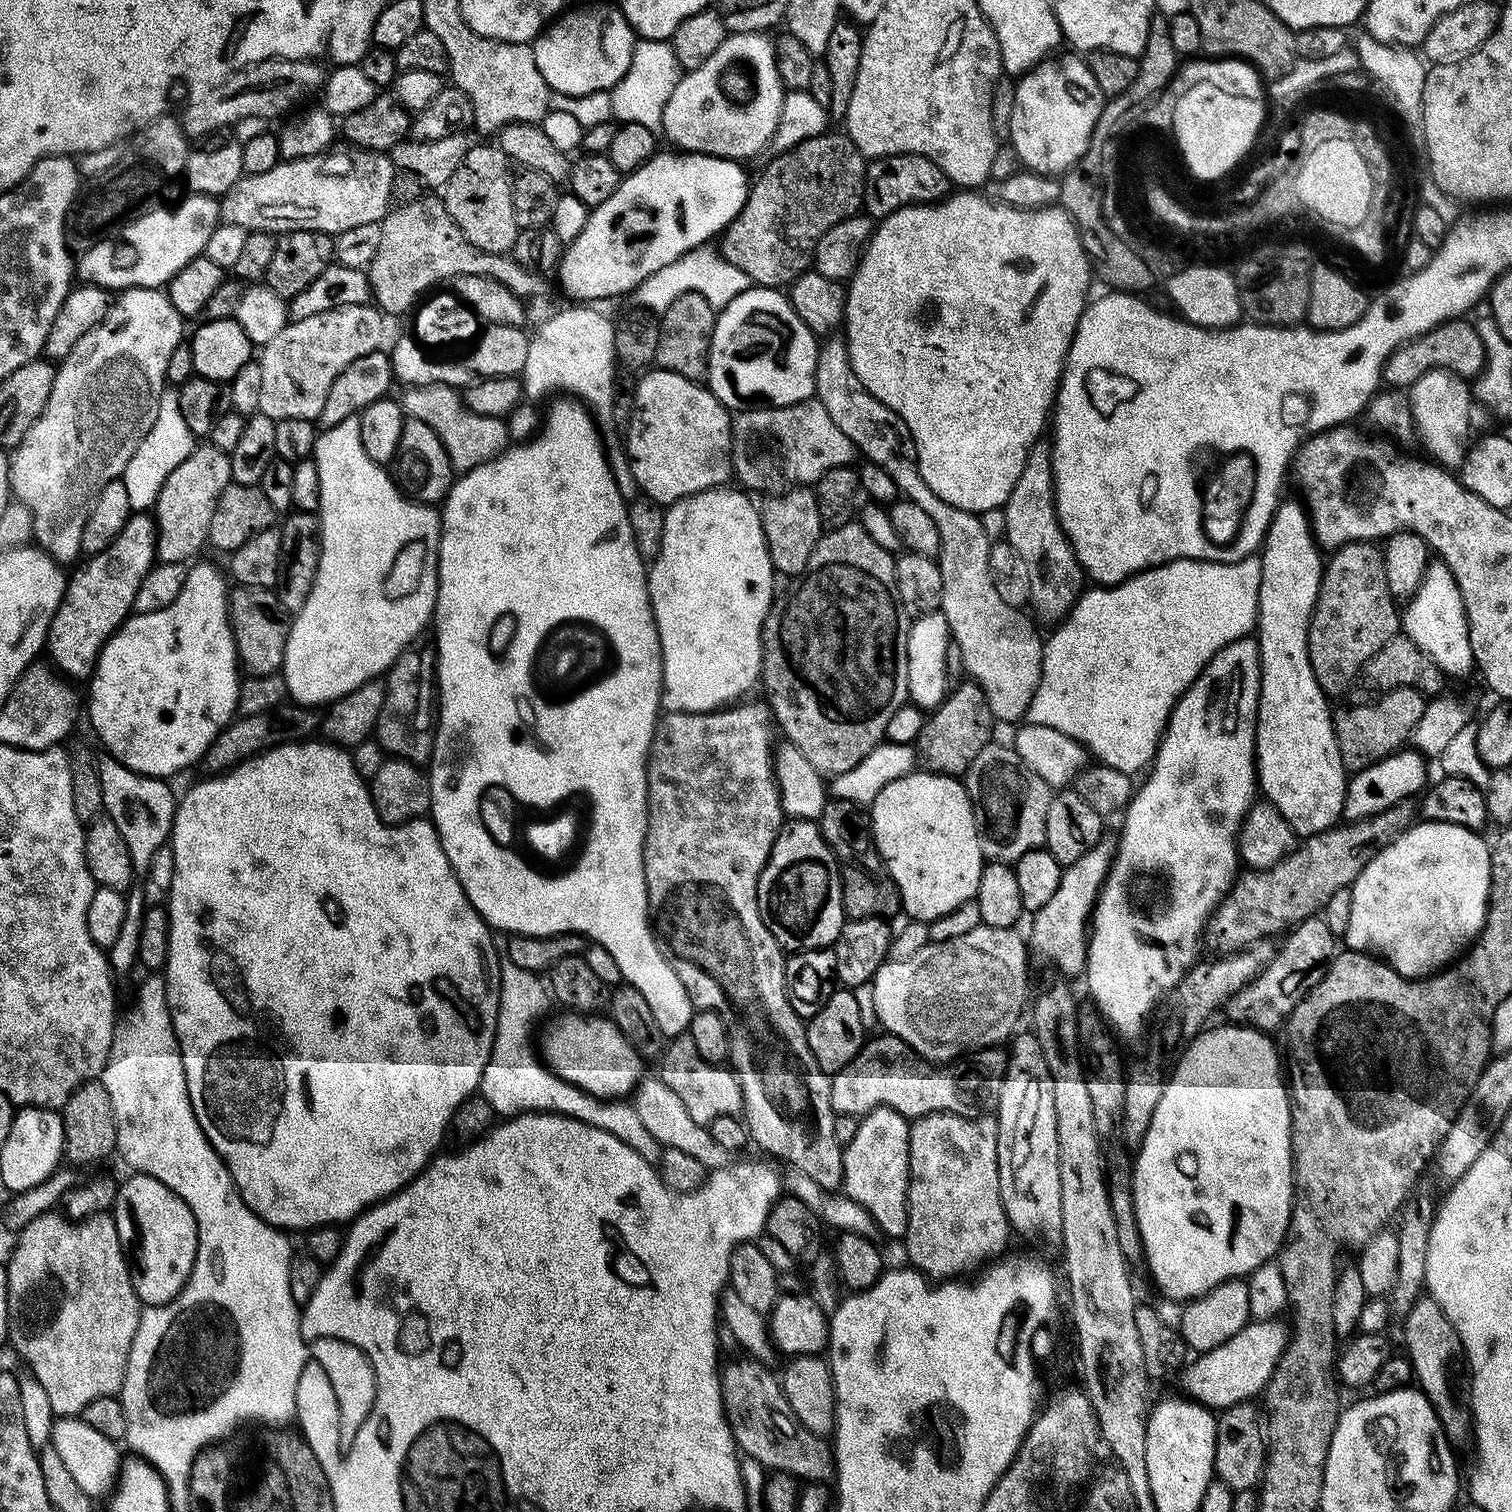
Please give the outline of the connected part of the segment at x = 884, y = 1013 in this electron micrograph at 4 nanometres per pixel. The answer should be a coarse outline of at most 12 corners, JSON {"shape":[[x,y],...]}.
{"shape":[[981,926],[870,981],[887,1035],[921,1060],[1003,1045],[1026,940]]}

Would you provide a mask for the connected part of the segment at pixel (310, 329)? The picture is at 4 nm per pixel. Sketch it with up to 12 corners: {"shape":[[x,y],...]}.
{"shape":[[370,304],[293,320],[259,349],[260,411],[322,414],[334,378],[381,347]]}

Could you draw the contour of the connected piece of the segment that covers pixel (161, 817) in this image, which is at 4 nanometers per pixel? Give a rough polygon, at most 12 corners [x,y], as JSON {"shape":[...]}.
{"shape":[[110,755],[98,763],[104,812],[146,874],[169,843],[177,797]]}

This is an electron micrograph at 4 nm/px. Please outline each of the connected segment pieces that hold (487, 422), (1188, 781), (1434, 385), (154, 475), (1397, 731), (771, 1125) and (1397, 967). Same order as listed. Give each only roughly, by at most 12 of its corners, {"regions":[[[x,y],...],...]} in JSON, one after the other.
{"regions":[[[453,385],[408,386],[405,416],[442,438],[457,473],[509,447],[507,423]],[[1226,645],[1122,813],[1083,975],[1117,1037],[1197,963],[1258,792]],[[1435,368],[1407,389],[1429,457],[1459,469],[1474,403],[1469,381]],[[165,387],[158,418],[122,477],[130,506],[153,507],[194,437]],[[1396,688],[1337,707],[1332,729],[1355,774],[1413,739],[1426,698]],[[772,709],[664,712],[650,923],[728,1031],[753,1145],[835,1193],[829,1073],[758,878]],[[1417,822],[1350,885],[1342,940],[1427,978],[1479,936],[1490,844]]]}

